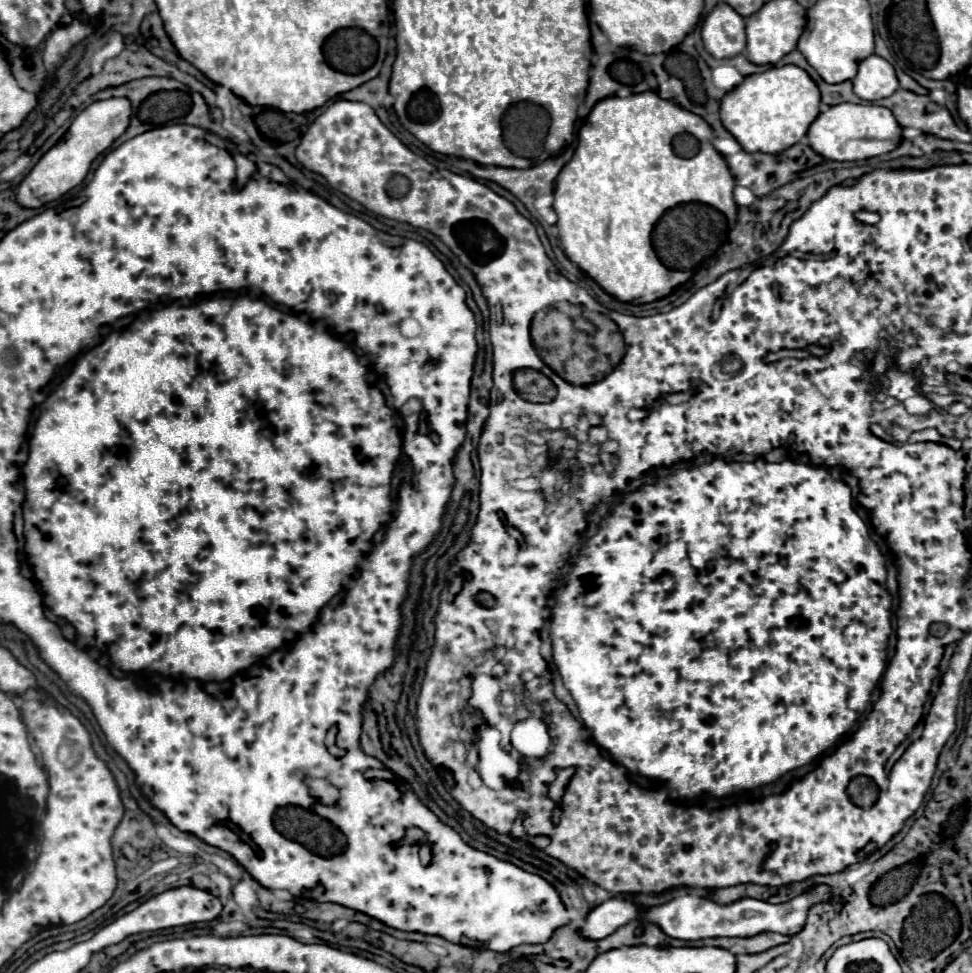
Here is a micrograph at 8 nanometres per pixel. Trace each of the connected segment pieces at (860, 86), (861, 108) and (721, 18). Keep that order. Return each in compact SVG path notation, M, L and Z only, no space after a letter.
M871 54L859 64L859 74L853 80L853 92L867 102L891 96L899 88L895 68L881 56Z
M837 104L821 112L807 132L809 146L823 158L837 162L867 160L895 150L903 140L903 128L893 112L875 104Z
M719 2L703 20L701 38L715 58L733 58L745 52L745 20L725 2Z

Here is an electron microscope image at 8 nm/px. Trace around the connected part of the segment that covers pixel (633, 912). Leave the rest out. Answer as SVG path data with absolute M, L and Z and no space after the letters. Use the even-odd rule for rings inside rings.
M609 898L603 904L589 910L579 932L587 940L601 940L613 934L619 926L635 920L637 916L639 916L639 908L633 902L621 898Z

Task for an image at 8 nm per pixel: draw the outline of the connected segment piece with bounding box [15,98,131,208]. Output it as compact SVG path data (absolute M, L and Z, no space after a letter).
M109 98L87 106L71 122L65 136L51 150L47 150L41 156L41 160L31 168L31 172L21 180L15 196L17 204L23 208L41 208L47 202L53 202L63 194L67 194L71 188L79 186L85 180L91 162L127 130L129 118L131 118L131 104L125 98Z

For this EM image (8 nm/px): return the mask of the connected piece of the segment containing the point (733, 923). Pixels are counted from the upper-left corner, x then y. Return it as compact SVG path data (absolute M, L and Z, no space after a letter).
M813 888L785 904L769 904L755 898L741 898L733 904L713 904L713 900L697 898L697 896L679 896L663 906L655 906L645 910L645 920L657 924L667 936L679 938L679 940L703 940L703 938L715 938L715 936L757 936L761 932L779 932L793 936L803 930L805 918L807 918L807 906L829 898L829 888Z

